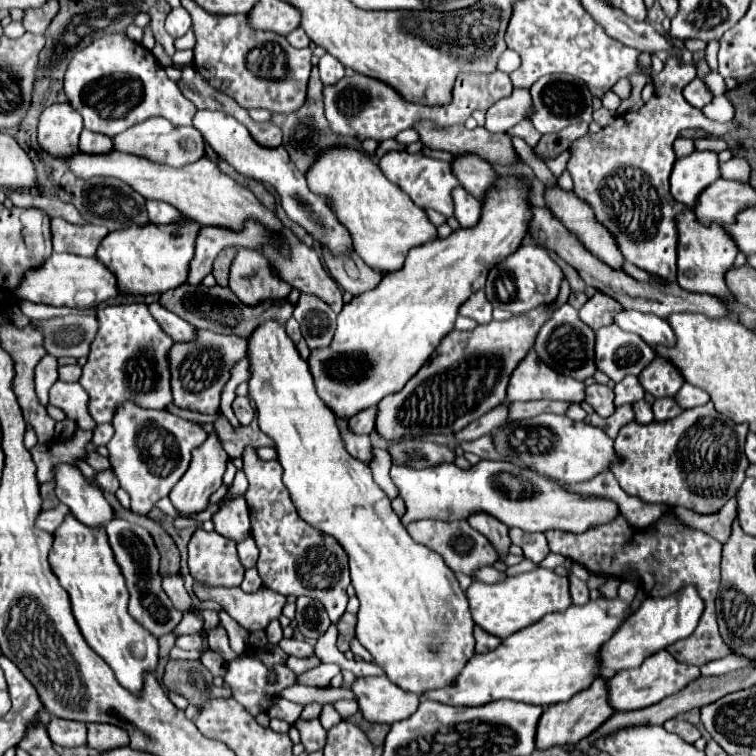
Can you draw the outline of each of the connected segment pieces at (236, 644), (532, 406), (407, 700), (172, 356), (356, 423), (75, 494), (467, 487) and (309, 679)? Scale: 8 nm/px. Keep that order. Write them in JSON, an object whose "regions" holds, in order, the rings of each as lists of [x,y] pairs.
{"regions":[[[[219,611],[219,619],[221,619],[223,627],[229,633],[231,649],[233,651],[247,651],[247,637],[249,637],[249,633],[243,627],[239,627],[239,623],[235,623],[231,619],[231,615],[227,615],[227,611]]],[[[517,401],[509,403],[509,421],[515,419],[529,419],[539,413],[565,413],[571,403],[559,403],[559,401]]],[[[385,675],[381,677],[359,677],[351,685],[357,695],[361,713],[371,723],[395,723],[413,715],[421,703],[417,695],[411,695],[391,683]]],[[[197,331],[197,339],[189,343],[175,343],[169,353],[171,389],[175,405],[203,415],[215,415],[219,411],[221,389],[229,379],[229,371],[245,355],[245,351],[245,339],[237,335],[217,335],[211,331]]],[[[375,407],[359,411],[355,417],[351,417],[349,427],[355,433],[371,433],[375,427]]],[[[59,465],[55,469],[55,493],[65,503],[75,519],[87,527],[103,527],[113,519],[113,509],[105,501],[101,489],[93,487],[79,469]]],[[[479,461],[467,471],[455,467],[453,463],[443,463],[429,469],[409,469],[405,465],[393,465],[389,475],[407,507],[405,515],[401,517],[404,526],[413,519],[423,517],[455,521],[467,519],[471,513],[485,511],[507,527],[519,527],[523,531],[545,533],[549,529],[561,529],[569,533],[583,533],[589,527],[609,523],[619,515],[617,503],[607,497],[569,493],[557,481],[509,461]]],[[[327,663],[327,665],[319,665],[303,675],[299,675],[299,683],[303,685],[313,685],[313,687],[327,687],[329,681],[341,673],[341,667],[339,665],[333,665],[333,663]]]]}

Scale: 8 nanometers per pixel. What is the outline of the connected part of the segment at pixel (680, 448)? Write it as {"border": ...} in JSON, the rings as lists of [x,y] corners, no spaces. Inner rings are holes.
{"border":[[[711,401],[701,407],[687,409],[675,419],[663,423],[639,425],[631,421],[619,431],[619,437],[615,439],[617,459],[611,463],[609,471],[615,475],[627,495],[639,497],[645,503],[669,503],[687,507],[695,513],[717,513],[745,481],[745,471],[749,467],[747,455],[743,451],[747,433],[747,423],[733,423],[725,415],[717,413]]]}

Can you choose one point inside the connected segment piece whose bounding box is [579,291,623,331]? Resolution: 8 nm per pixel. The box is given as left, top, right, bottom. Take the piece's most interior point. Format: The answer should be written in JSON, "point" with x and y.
{"point":[598,311]}

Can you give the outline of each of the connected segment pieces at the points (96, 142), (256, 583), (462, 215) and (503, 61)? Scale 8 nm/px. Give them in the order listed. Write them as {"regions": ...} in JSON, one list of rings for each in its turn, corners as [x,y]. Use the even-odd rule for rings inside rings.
{"regions":[[[[83,131],[81,133],[81,141],[79,141],[79,149],[87,155],[95,153],[105,153],[105,151],[113,151],[113,143],[111,143],[111,137],[107,135],[99,135],[99,133],[91,133],[91,131]]],[[[257,567],[247,569],[247,571],[245,571],[245,579],[243,579],[243,583],[241,583],[241,589],[247,591],[247,593],[255,593],[261,585],[263,585],[263,581],[261,581],[261,577],[259,577],[259,573],[257,573]]],[[[455,187],[453,203],[455,203],[455,219],[461,227],[473,227],[481,217],[481,201],[471,193],[463,191],[463,187]]],[[[507,49],[507,51],[499,57],[499,69],[505,71],[505,73],[513,73],[519,65],[521,65],[521,59],[519,59],[519,55],[517,55],[515,51],[511,51],[511,49]]]]}

